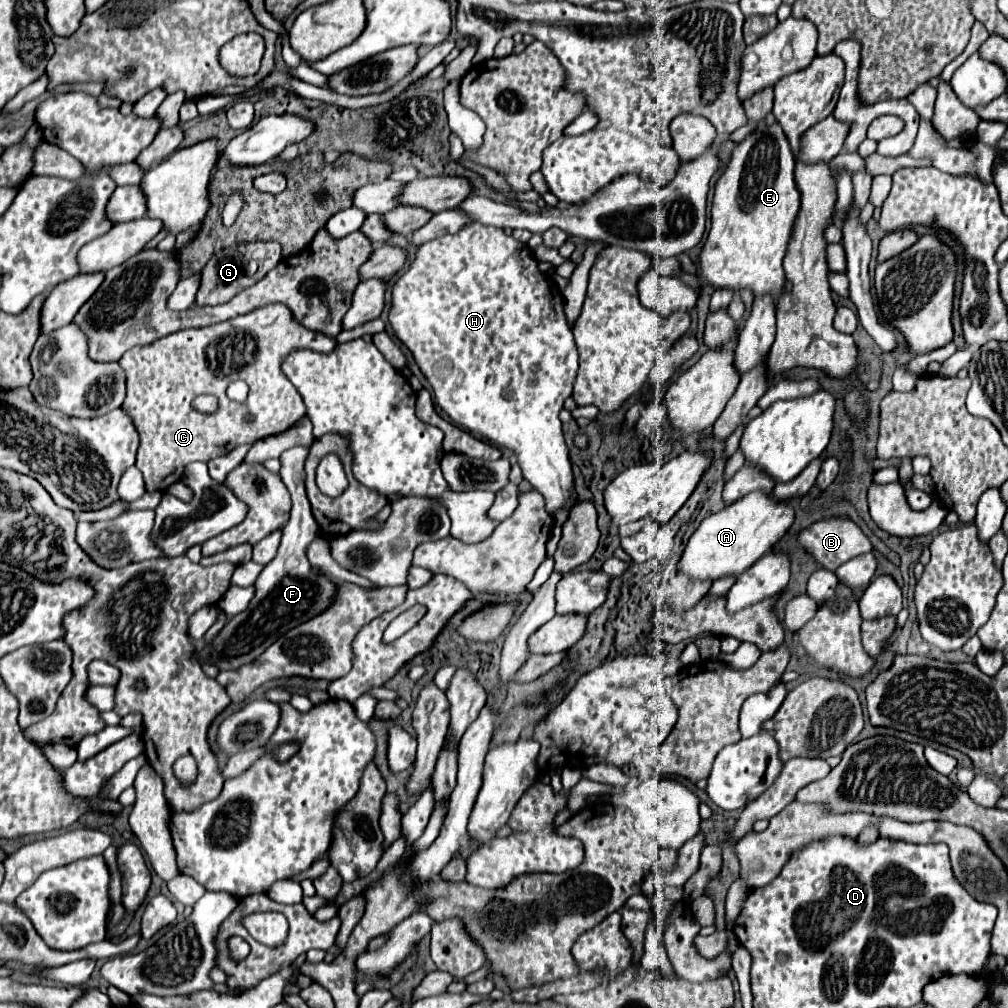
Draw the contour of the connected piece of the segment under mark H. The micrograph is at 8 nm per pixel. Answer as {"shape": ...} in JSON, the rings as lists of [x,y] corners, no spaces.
{"shape":[[[473,222],[457,234],[423,244],[409,270],[397,280],[389,310],[397,338],[411,350],[417,366],[429,380],[437,406],[473,436],[517,454],[525,480],[545,498],[547,514],[575,506],[573,470],[559,412],[573,392],[579,354],[565,322],[563,296],[549,274],[539,272],[531,250],[507,236],[501,228]]]}

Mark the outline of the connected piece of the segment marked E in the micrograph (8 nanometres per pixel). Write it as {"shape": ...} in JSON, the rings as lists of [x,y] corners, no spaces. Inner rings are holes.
{"shape":[[[759,122],[755,130],[733,148],[731,158],[715,184],[715,198],[711,210],[713,224],[709,238],[701,250],[701,270],[703,276],[709,280],[709,284],[713,284],[715,288],[729,286],[735,292],[739,288],[749,286],[755,292],[755,296],[763,296],[763,294],[773,294],[775,298],[781,296],[783,288],[787,286],[781,262],[787,252],[791,228],[799,210],[799,190],[795,188],[793,170],[795,170],[795,158],[777,122],[773,122],[771,126]]]}

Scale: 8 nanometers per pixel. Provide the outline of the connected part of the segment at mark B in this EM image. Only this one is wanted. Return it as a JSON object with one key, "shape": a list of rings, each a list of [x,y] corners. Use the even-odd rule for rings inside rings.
{"shape":[[[825,520],[803,530],[799,544],[827,570],[837,570],[843,562],[873,550],[869,538],[851,520]]]}

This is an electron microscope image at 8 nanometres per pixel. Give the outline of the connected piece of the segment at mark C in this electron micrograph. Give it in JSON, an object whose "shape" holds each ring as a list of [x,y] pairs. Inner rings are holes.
{"shape":[[[281,304],[263,306],[259,310],[253,310],[249,314],[235,316],[231,320],[211,324],[207,328],[189,328],[179,330],[173,334],[167,334],[165,338],[159,338],[147,346],[135,346],[123,354],[119,364],[127,372],[127,398],[123,402],[123,410],[129,412],[133,418],[133,424],[139,430],[141,446],[137,452],[137,468],[143,472],[145,488],[147,492],[155,490],[167,490],[171,484],[179,482],[183,478],[183,470],[189,462],[201,460],[209,462],[217,456],[223,456],[231,452],[235,446],[241,444],[253,444],[261,438],[281,434],[293,426],[293,422],[299,422],[305,416],[305,406],[291,382],[281,372],[281,360],[297,350],[297,348],[311,348],[315,352],[331,352],[337,346],[335,338],[327,338],[325,334],[319,334],[315,330],[307,330],[299,322],[295,322],[291,310]],[[233,380],[245,380],[249,384],[249,396],[243,404],[231,402],[225,396],[227,384]],[[199,394],[213,394],[219,398],[219,410],[211,416],[199,414],[191,408],[193,398]]]}

